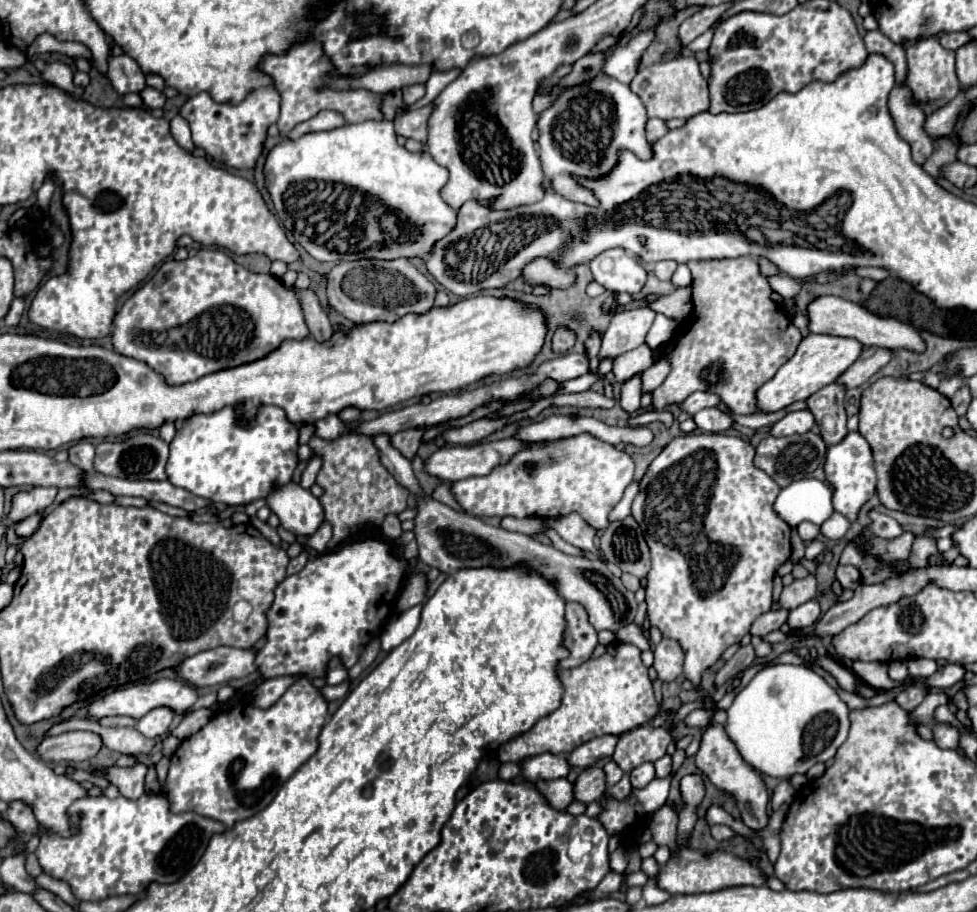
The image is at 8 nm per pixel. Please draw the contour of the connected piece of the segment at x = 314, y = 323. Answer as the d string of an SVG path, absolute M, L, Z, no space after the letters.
M307 288L307 302L303 302L303 306L307 306L307 312L303 312L303 316L305 316L311 338L327 340L333 332L333 324L329 322L325 310L319 304L317 294L311 288Z

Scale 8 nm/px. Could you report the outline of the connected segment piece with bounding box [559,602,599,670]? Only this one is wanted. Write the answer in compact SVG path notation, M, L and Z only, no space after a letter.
M567 602L565 618L567 618L565 646L569 648L569 656L565 660L561 660L559 666L569 670L569 668L575 668L575 666L587 662L599 642L597 642L597 632L589 624L589 620L585 616L585 608L581 608L581 604Z

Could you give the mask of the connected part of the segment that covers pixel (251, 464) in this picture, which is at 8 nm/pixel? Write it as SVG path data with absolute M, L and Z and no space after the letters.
M277 406L259 408L253 428L239 426L233 408L223 408L209 416L197 414L185 420L185 426L177 430L171 442L167 476L173 486L185 488L195 496L229 506L249 504L257 498L267 498L273 482L285 484L291 480L297 466L297 436L297 426Z

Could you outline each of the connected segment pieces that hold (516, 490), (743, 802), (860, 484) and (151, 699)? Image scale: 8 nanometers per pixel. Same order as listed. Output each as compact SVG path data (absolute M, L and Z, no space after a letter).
M579 434L573 438L555 440L555 442L549 442L543 446L533 446L533 448L529 448L529 452L519 452L517 456L513 456L513 460L509 464L495 468L489 476L475 476L469 480L455 482L451 492L453 492L455 500L463 506L463 510L473 516L553 518L553 516L577 512L591 526L601 530L601 528L607 528L607 524L609 524L607 514L621 500L625 488L633 482L633 472L635 472L635 464L625 450L619 450L619 448L615 448L591 434Z
M715 712L713 716L713 722L711 726L707 726L703 730L703 740L701 740L701 748L699 752L695 754L695 762L697 762L697 768L721 790L733 794L737 798L737 808L739 808L739 814L741 814L741 820L747 828L751 830L763 830L767 824L769 824L769 814L767 814L767 804L769 804L769 794L767 794L767 788L765 784L761 782L759 774L747 766L735 744L729 740L729 736L725 734L723 730L723 722L725 722L725 712Z
M849 432L841 442L827 446L825 456L825 476L833 490L833 508L845 514L851 522L857 518L861 506L875 494L875 464L869 442L859 432Z
M155 680L155 682L149 682L149 684L125 684L125 686L119 686L117 690L111 690L107 692L105 696L101 698L95 698L93 702L89 702L81 712L87 714L87 716L93 716L93 718L105 718L105 716L133 716L133 718L143 718L149 710L157 708L157 706L169 706L171 710L175 712L185 712L189 708L193 708L197 700L197 690L181 680Z

